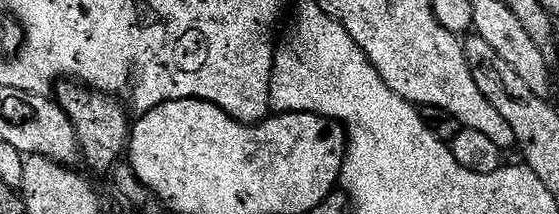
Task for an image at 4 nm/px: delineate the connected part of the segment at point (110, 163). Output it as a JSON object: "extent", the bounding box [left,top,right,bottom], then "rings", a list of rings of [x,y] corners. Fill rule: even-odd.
{"extent":[55,79,131,170],"rings":[[[65,79],[56,86],[55,100],[69,119],[81,144],[82,158],[93,169],[112,170],[122,160],[131,136],[131,117],[125,114],[116,96],[98,93],[72,79]]]}

